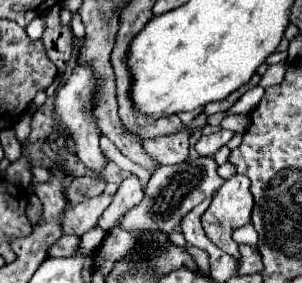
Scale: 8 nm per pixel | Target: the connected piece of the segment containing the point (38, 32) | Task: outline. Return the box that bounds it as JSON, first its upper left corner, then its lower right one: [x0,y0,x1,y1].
[25,17,45,40]

